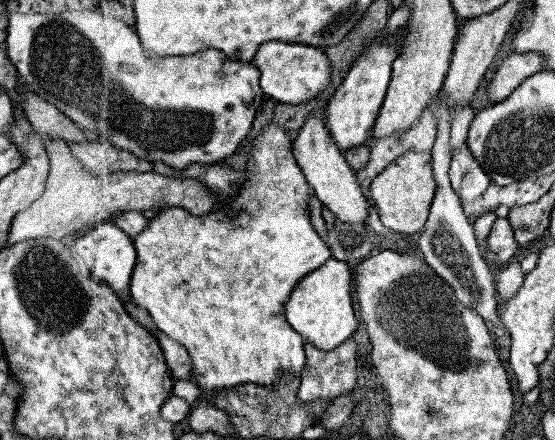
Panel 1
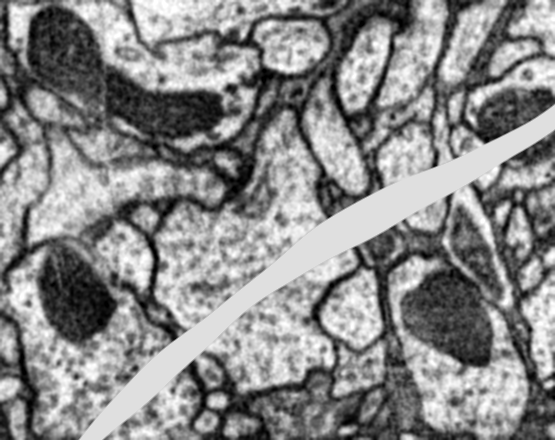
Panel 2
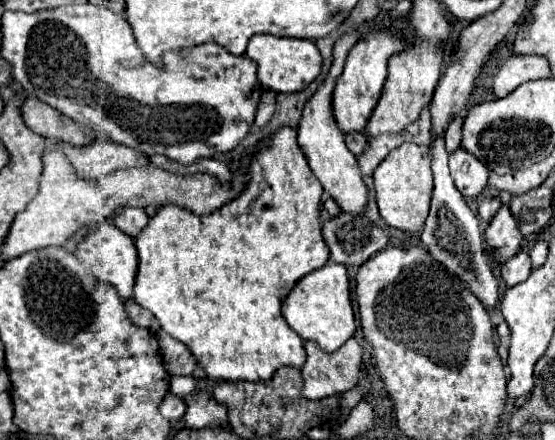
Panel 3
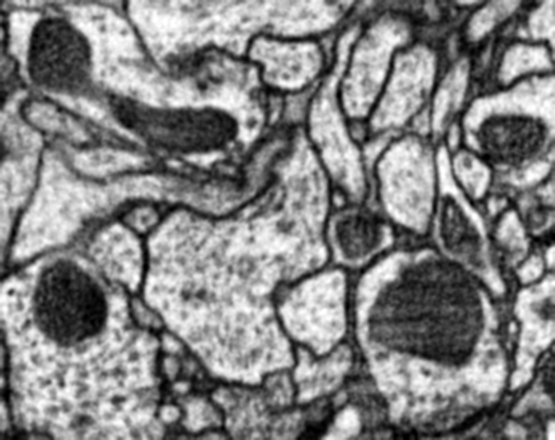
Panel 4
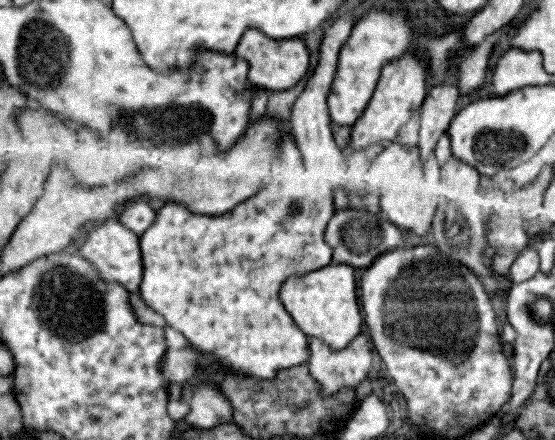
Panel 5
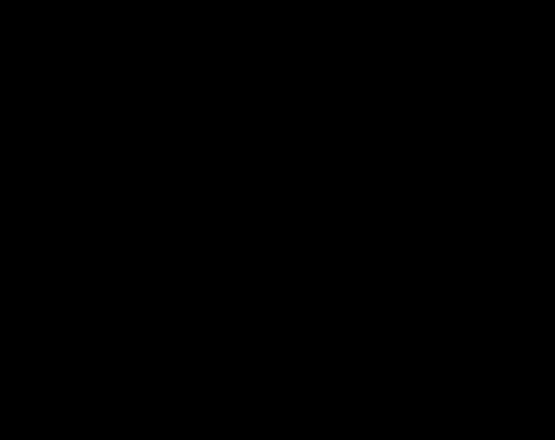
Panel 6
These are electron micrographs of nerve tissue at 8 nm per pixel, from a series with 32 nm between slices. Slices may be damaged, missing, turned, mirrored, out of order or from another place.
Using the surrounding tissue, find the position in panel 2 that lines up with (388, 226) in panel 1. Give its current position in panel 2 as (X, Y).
(413, 226)

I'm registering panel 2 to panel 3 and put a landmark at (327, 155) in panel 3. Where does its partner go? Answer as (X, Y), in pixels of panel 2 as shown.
(329, 137)

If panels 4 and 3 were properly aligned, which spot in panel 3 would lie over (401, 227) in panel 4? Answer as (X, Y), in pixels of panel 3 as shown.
(395, 228)

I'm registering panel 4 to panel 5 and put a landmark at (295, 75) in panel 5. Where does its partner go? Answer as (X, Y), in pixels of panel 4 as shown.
(308, 75)

